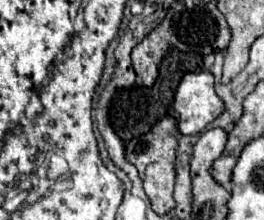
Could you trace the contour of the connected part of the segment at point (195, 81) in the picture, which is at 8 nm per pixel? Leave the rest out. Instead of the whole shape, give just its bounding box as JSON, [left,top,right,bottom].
[174,71,226,135]

